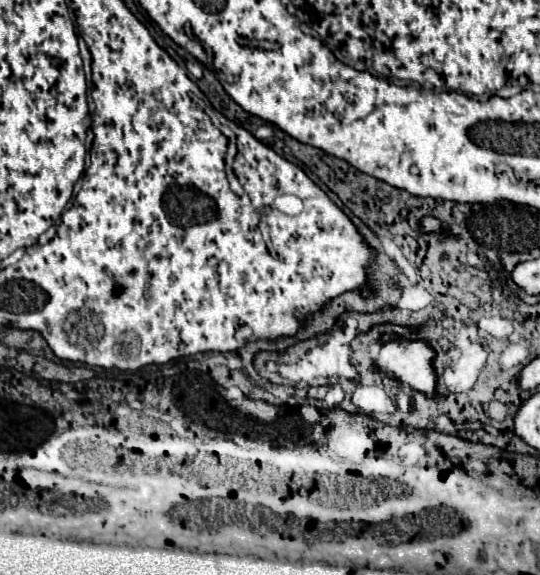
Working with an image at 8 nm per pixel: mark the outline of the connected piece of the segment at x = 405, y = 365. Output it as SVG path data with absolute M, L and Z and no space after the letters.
M382 334L380 350L374 358L374 370L388 374L392 380L406 384L408 388L424 394L426 398L436 398L436 368L434 368L436 352L434 348L418 338L402 338L398 334Z

